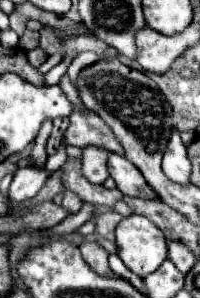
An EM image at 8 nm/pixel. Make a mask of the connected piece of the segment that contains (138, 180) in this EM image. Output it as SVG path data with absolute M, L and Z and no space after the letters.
M110 152L108 172L122 194L140 196L140 198L156 198L156 192L146 184L140 170L132 162L128 162L124 156Z

